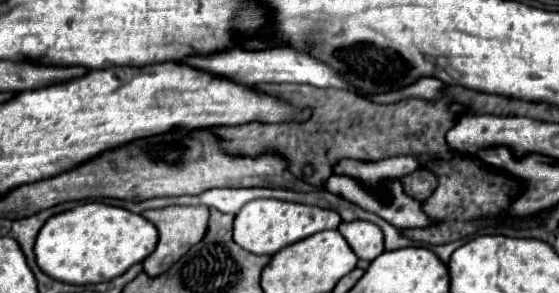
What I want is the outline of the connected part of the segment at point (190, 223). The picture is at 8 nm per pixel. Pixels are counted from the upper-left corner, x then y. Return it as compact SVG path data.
M170 205L170 207L162 207L162 209L144 211L142 217L152 221L160 235L154 253L142 261L144 273L150 277L156 277L156 275L168 271L192 245L196 245L204 237L206 227L208 227L208 207L204 207L204 205Z

